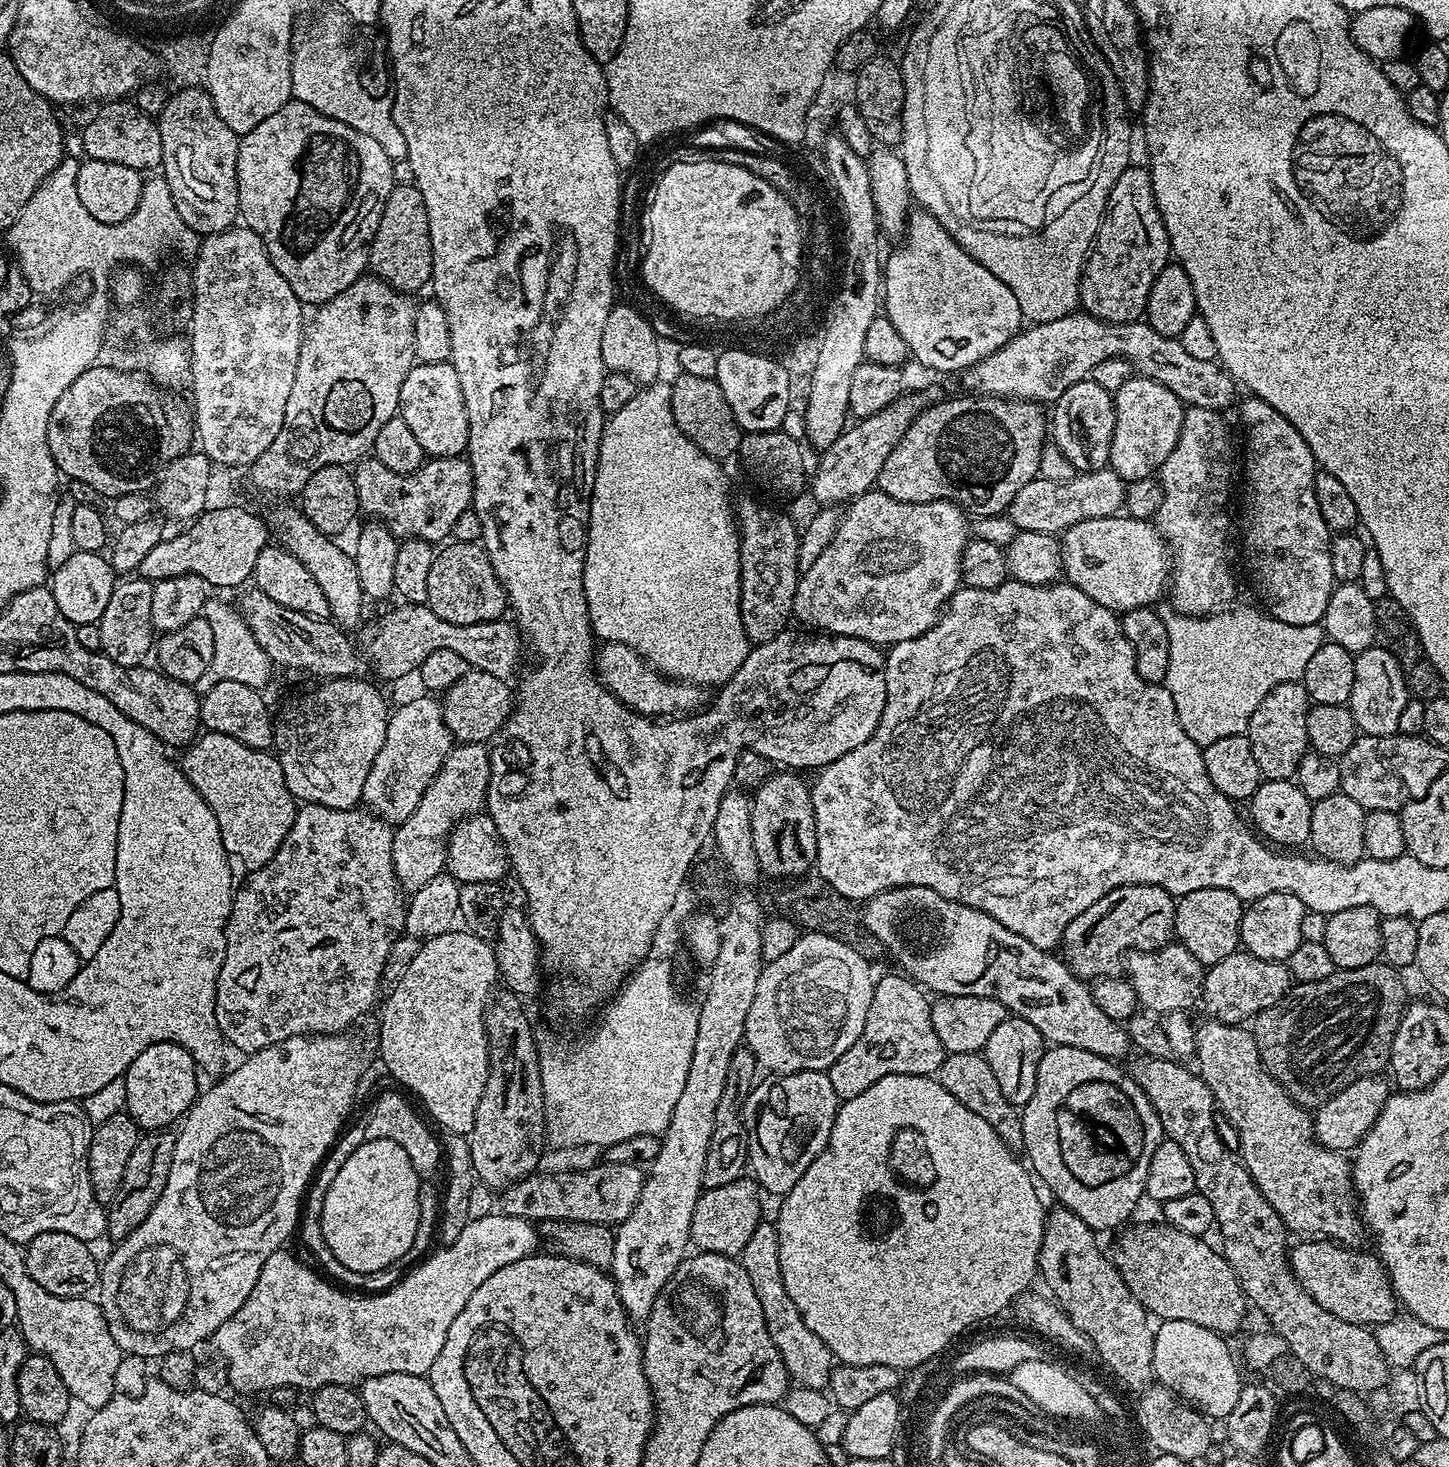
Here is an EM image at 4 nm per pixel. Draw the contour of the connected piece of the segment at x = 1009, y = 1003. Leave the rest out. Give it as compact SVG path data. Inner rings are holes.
M902 886L871 896L863 905L862 923L869 937L873 936L886 951L892 952L900 967L897 969L903 975L914 978L929 993L936 992L932 994L940 996L989 996L1002 1002L1011 1015L1030 1022L1030 1026L1037 1028L1049 1045L1061 1044L1090 1050L1090 1054L1098 1054L1113 1062L1123 1061L1123 1056L1129 1055L1132 1040L1127 1027L1121 1021L1111 1020L1102 1014L1098 1002L1094 1002L1091 987L1074 975L1059 955L1026 942L1022 934L1006 930L1002 922L990 918L990 914L982 910L974 910L974 906L942 898L942 894L926 886Z

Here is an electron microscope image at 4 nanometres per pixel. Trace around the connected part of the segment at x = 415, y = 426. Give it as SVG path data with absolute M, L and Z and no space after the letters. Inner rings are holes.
M451 362L413 364L406 374L406 382L402 382L398 414L406 422L406 426L410 426L414 438L422 445L425 457L463 457L467 453L466 402L462 398L462 386L458 386L458 370L454 370Z

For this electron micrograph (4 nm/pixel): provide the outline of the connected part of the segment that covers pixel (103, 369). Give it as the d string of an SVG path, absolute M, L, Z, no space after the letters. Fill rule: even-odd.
M97 362L88 368L82 374L78 374L78 378L74 378L74 382L70 387L68 387L62 394L62 398L58 398L58 402L54 402L54 410L50 410L50 422L48 423L48 445L50 446L50 454L54 458L57 469L69 481L77 480L78 482L84 482L89 486L93 487L96 491L97 497L104 498L104 496L128 496L131 492L144 492L155 485L160 469L168 464L170 461L178 458L182 455L181 450L188 450L193 447L194 440L191 435L183 436L184 429L186 429L186 423L184 422L180 414L175 414L175 416L167 416L160 408L150 409L150 400L153 398L153 392L146 388L146 383L148 383L147 377L142 375L136 370L127 370L128 372L123 372L120 368L111 368L108 364L103 364L103 362Z

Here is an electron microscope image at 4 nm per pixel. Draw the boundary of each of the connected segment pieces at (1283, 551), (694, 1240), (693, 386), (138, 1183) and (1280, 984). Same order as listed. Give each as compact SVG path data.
M1249 395L1247 399L1239 401L1238 409L1240 408L1240 424L1244 427L1244 436L1248 439L1249 448L1248 461L1244 464L1244 556L1248 559L1248 572L1252 575L1252 584L1256 587L1257 594L1264 599L1263 607L1269 615L1278 621L1286 622L1287 625L1320 624L1324 619L1326 602L1330 602L1334 581L1330 570L1330 542L1333 533L1326 526L1326 522L1318 510L1318 498L1314 494L1318 465L1310 446L1306 446L1306 438L1302 438L1302 434L1298 434L1298 430L1294 430L1294 426L1290 426L1290 422L1286 422L1286 418L1282 414L1278 414L1278 410L1274 410L1274 406L1270 406L1270 402L1262 402L1254 395Z
M741 1178L717 1188L704 1188L694 1206L694 1218L690 1222L688 1231L691 1247L702 1252L713 1252L719 1256L739 1257L746 1242L750 1242L750 1234L754 1234L756 1227L762 1223L760 1196L762 1197L761 1189L752 1178Z
M687 374L682 378L671 381L670 410L674 410L674 422L698 450L715 460L727 461L727 456L735 457L740 451L742 433L738 422L734 418L734 410L730 410L730 402L726 402L726 394L718 386L716 380L697 378L694 374Z
M148 1130L141 1135L138 1146L134 1146L134 1154L130 1154L130 1162L126 1162L122 1186L107 1205L106 1232L113 1236L113 1241L119 1242L129 1236L139 1224L146 1222L146 1214L154 1210L162 1190L166 1190L166 1178L170 1178L175 1145L176 1132L172 1130Z
M1237 950L1230 954L1230 958L1222 958L1222 962L1211 965L1205 971L1202 1005L1204 1004L1211 1019L1223 1024L1243 1025L1262 1010L1279 1004L1288 995L1293 984L1287 963L1254 958L1248 952Z

